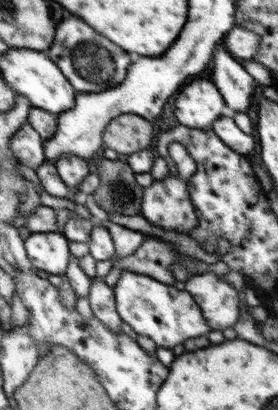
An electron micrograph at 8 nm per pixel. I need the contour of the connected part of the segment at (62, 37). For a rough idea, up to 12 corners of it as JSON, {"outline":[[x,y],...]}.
{"outline":[[76,16],[46,53],[78,92],[122,85],[132,64]]}

